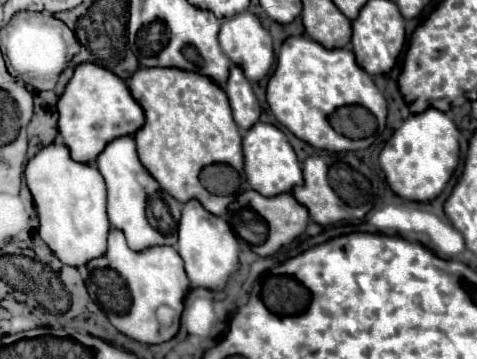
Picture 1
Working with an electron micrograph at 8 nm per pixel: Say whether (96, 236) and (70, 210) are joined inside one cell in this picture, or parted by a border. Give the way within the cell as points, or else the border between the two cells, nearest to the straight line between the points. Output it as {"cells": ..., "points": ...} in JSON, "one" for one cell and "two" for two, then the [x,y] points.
{"cells":"one","points":[[88,219]]}

